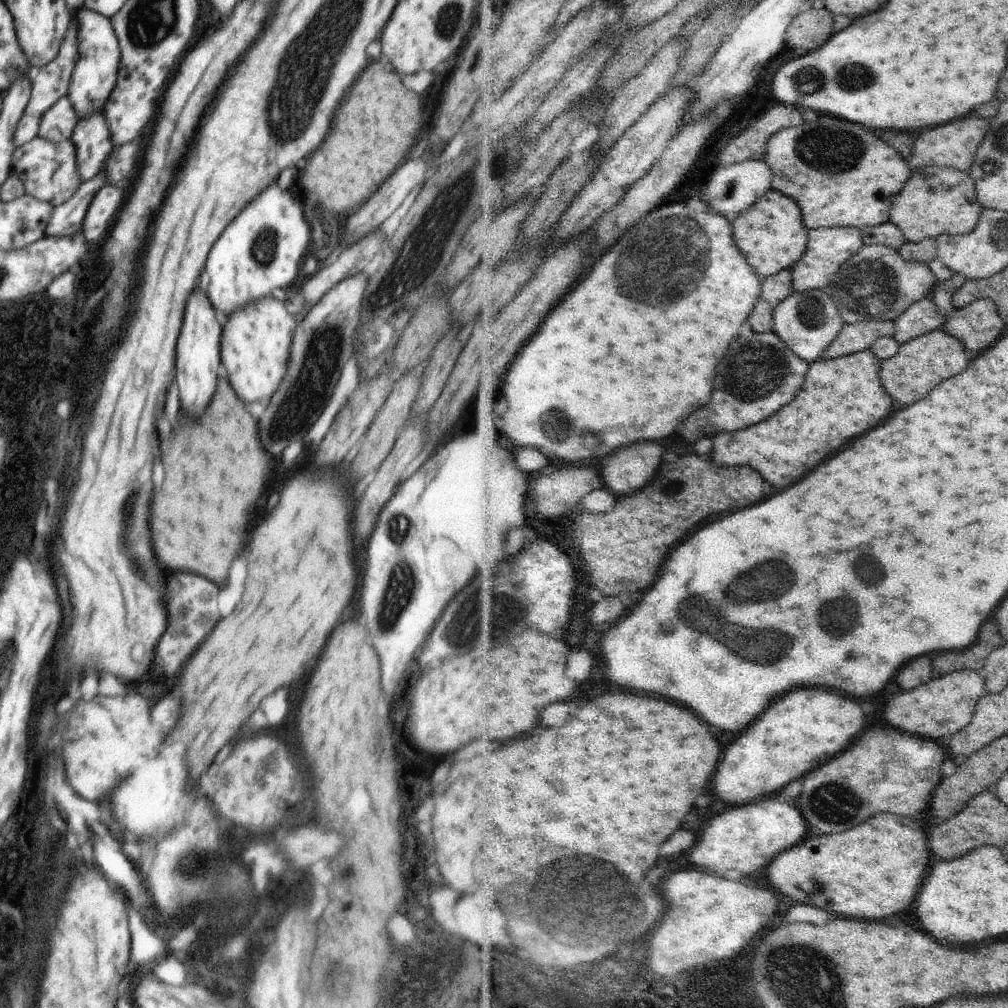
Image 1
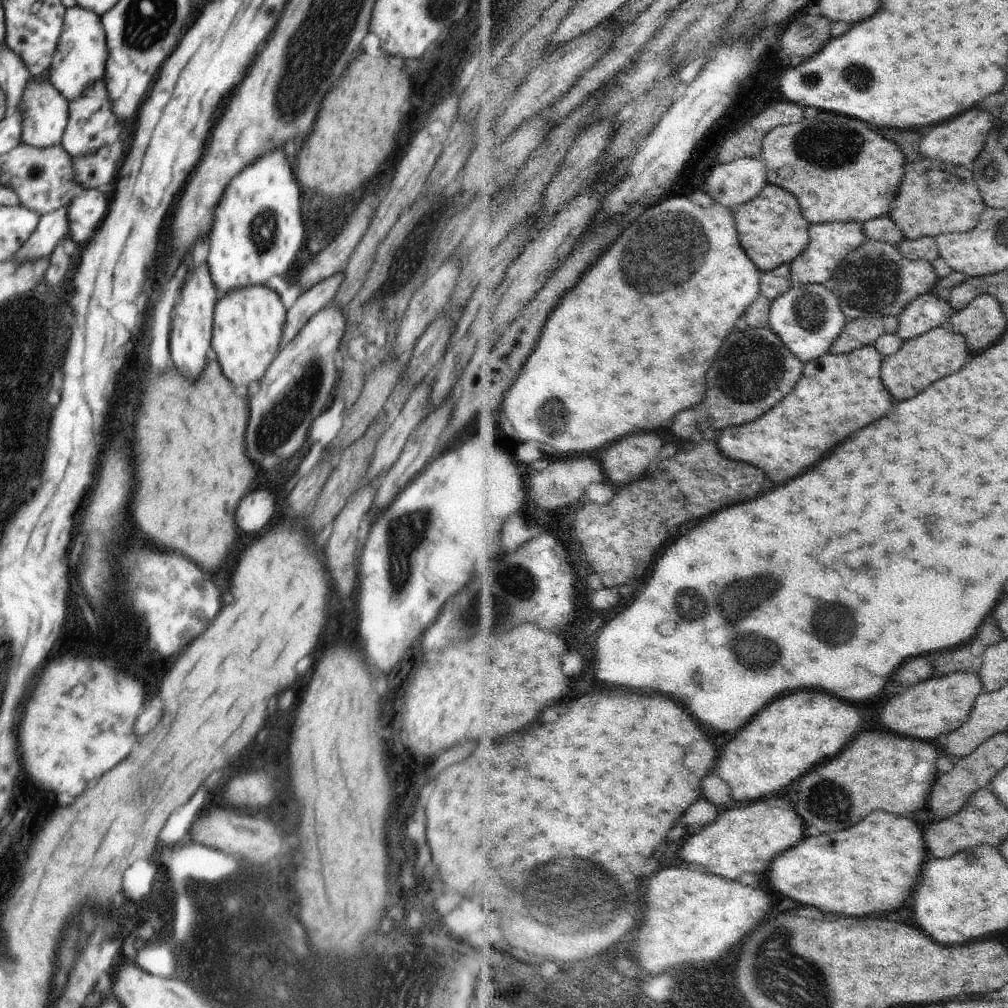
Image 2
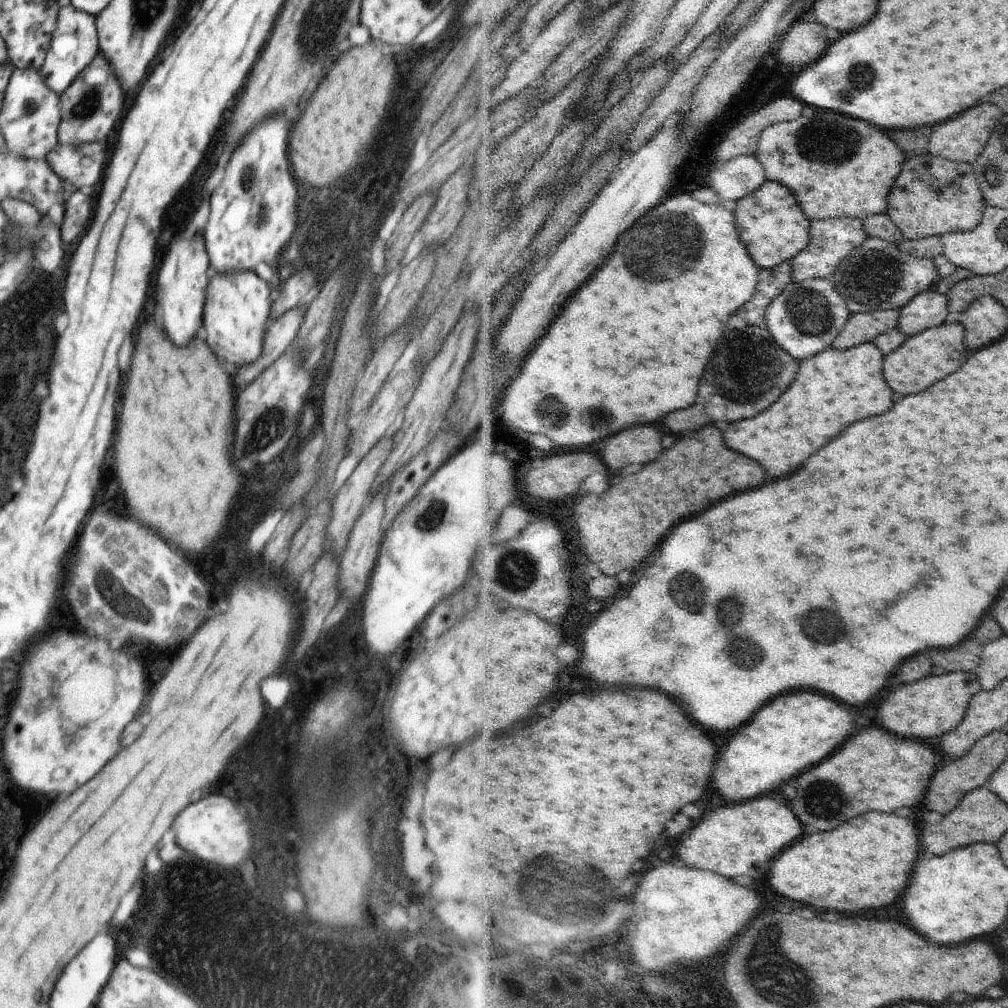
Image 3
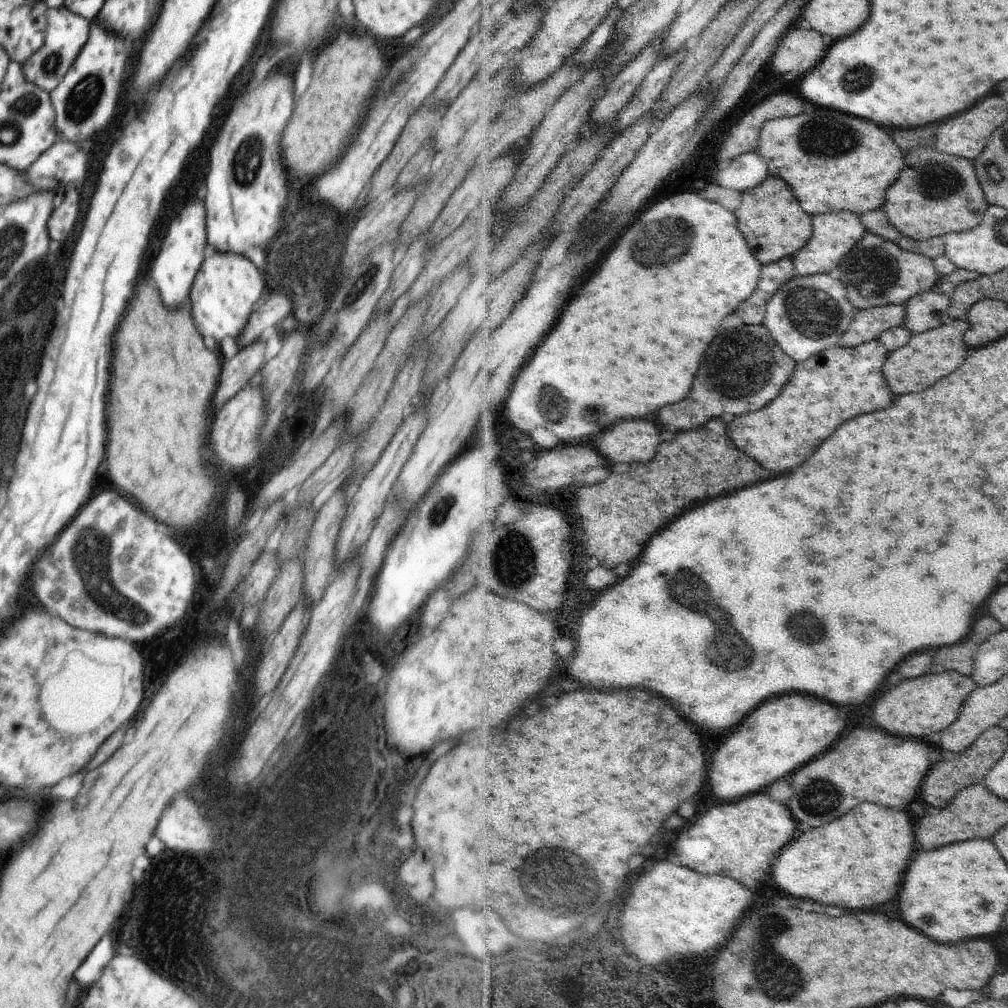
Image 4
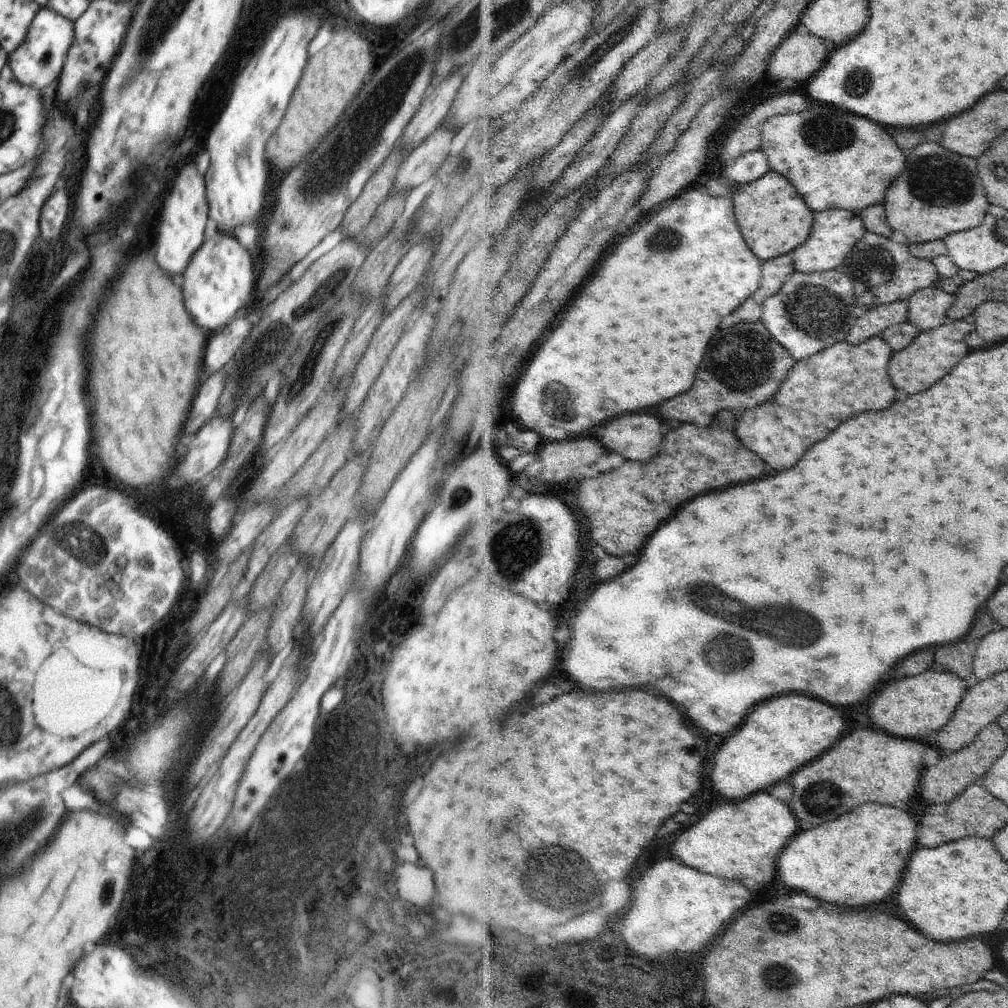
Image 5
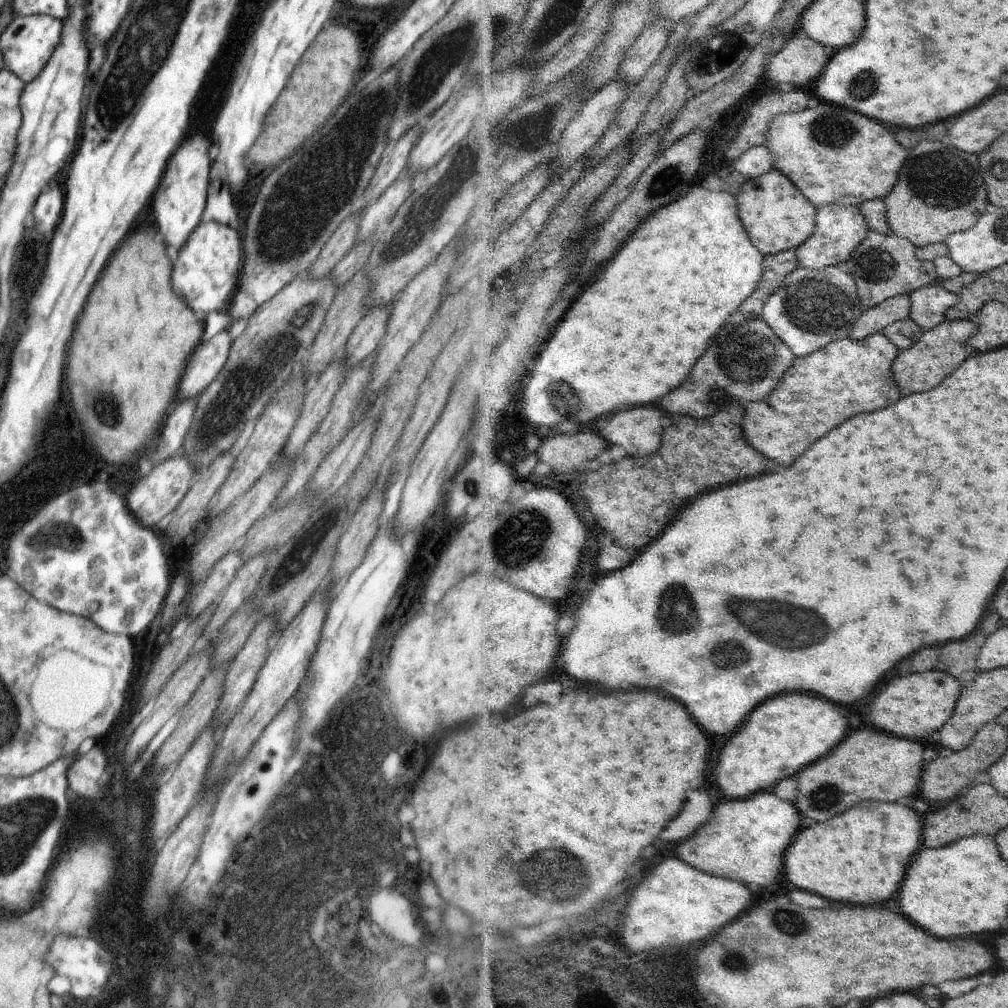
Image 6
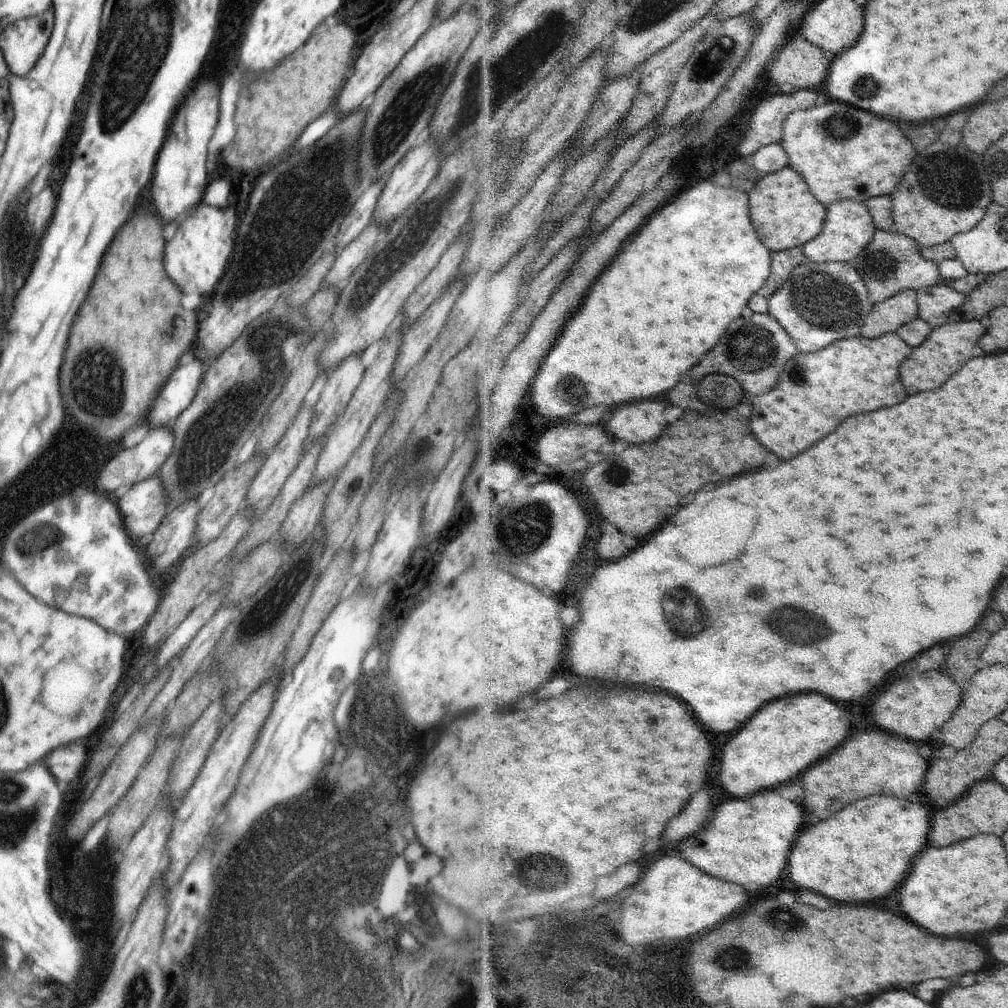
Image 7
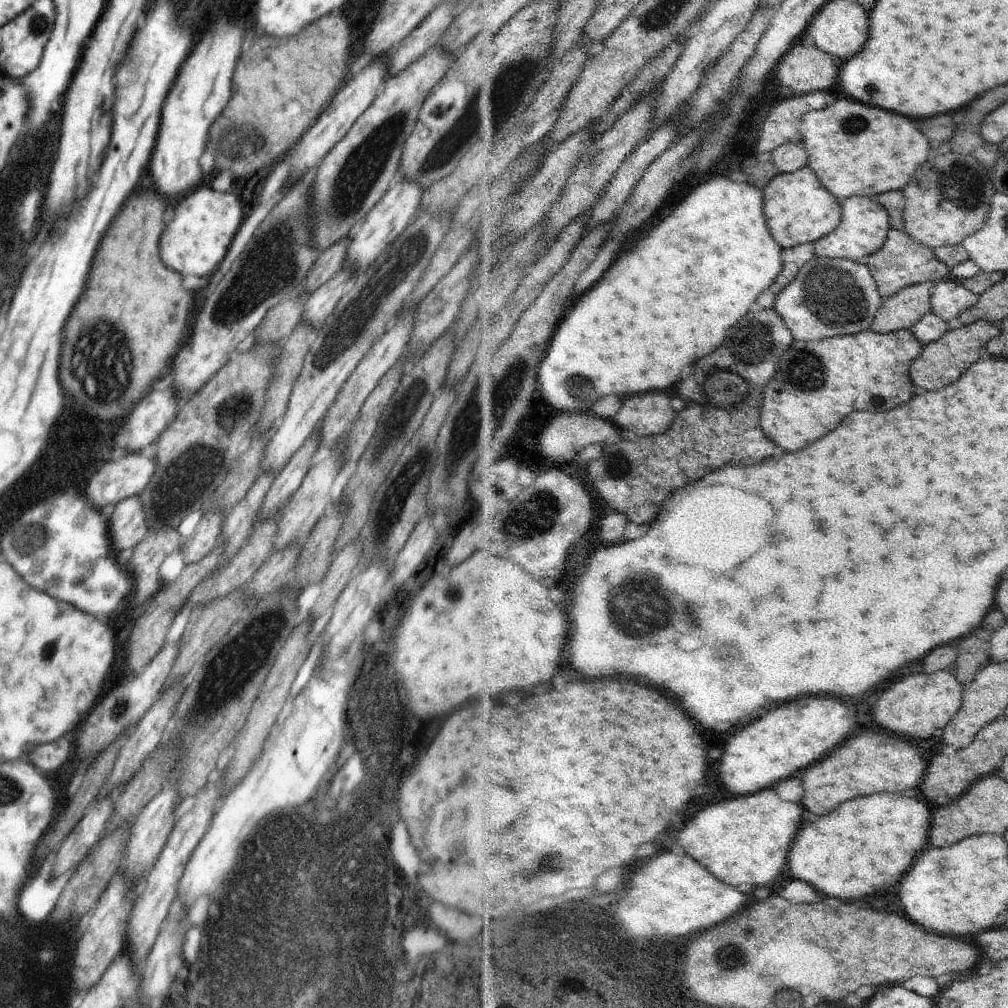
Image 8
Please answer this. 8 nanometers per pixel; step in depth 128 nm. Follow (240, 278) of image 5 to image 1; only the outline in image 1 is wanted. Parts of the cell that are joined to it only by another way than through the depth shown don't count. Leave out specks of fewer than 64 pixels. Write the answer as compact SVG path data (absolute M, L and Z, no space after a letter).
M272 295L250 302L228 316L222 327L220 360L228 374L227 381L243 402L266 402L276 394L286 378L286 364L298 319L288 312L286 303Z

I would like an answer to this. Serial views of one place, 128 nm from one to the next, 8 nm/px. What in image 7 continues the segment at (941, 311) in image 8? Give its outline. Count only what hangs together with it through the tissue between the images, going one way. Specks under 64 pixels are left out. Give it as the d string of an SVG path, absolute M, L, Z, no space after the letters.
M949 282L919 289L920 317L934 327L950 322L952 311L967 302L967 295L952 288Z

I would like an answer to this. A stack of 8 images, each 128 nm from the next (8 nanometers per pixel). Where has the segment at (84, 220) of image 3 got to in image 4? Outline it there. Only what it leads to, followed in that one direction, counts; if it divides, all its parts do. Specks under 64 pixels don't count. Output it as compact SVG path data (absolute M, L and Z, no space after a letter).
M68 190L64 196L64 202L53 208L52 216L48 218L48 232L50 240L58 246L68 240L72 230L76 228L76 222L80 218L80 194L78 190Z

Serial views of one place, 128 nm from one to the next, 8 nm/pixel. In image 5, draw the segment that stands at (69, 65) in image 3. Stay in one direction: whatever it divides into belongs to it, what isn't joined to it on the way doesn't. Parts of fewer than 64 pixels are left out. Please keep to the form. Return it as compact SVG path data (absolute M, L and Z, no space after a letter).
M41 7L28 28L26 40L14 50L13 54L8 54L8 66L20 84L32 86L39 91L46 86L54 86L59 82L72 42L74 42L74 22L56 14L53 10Z

